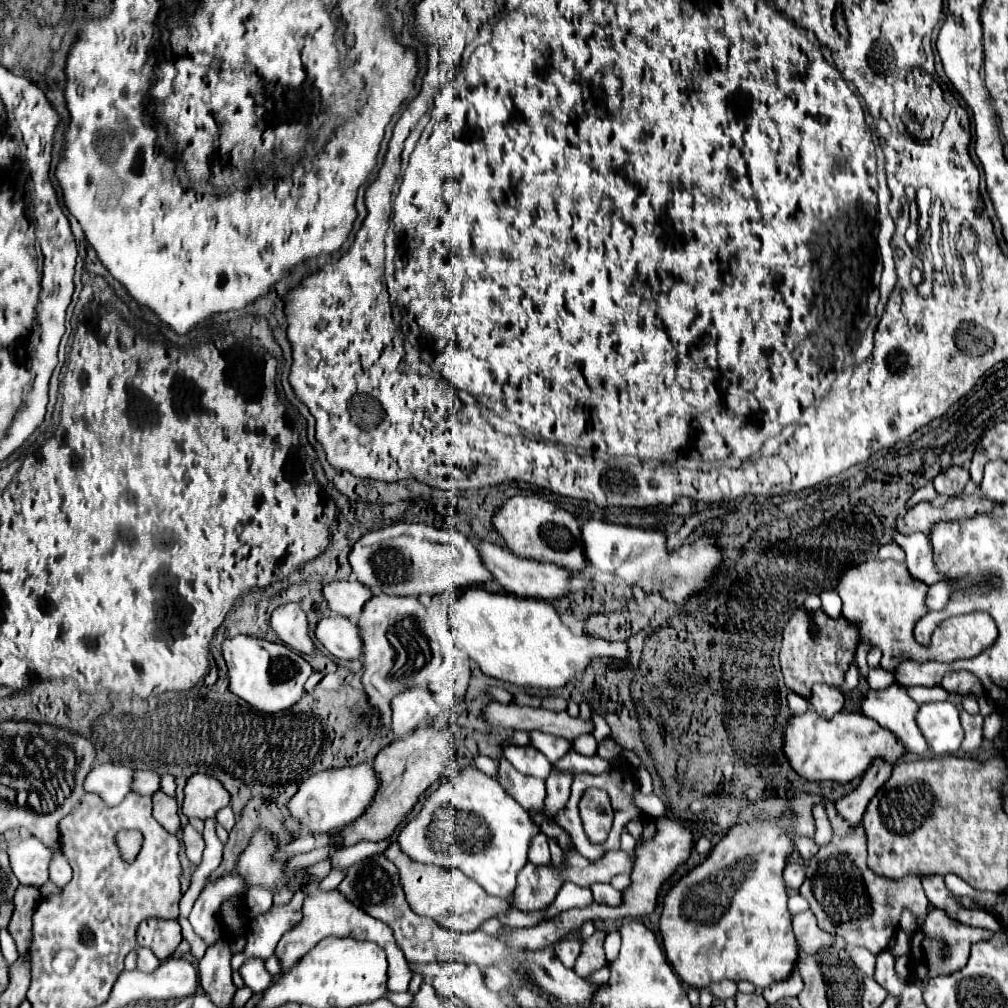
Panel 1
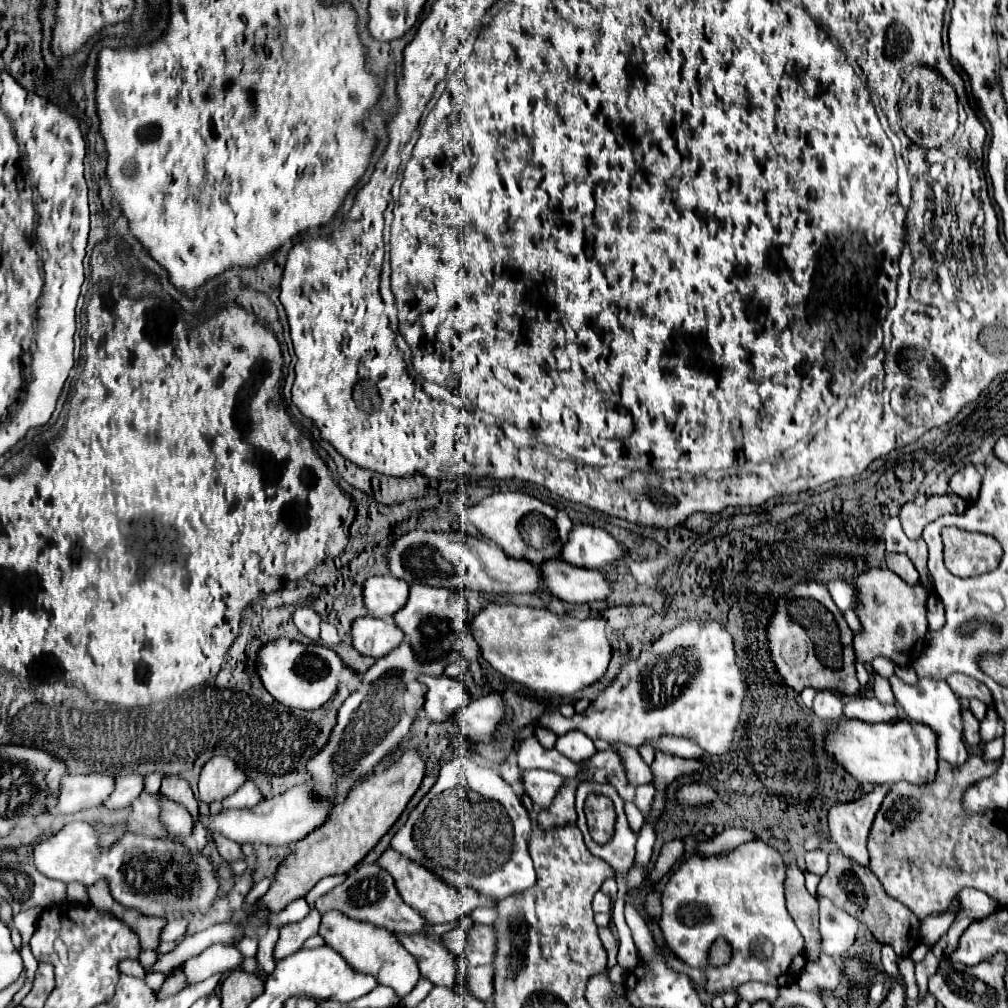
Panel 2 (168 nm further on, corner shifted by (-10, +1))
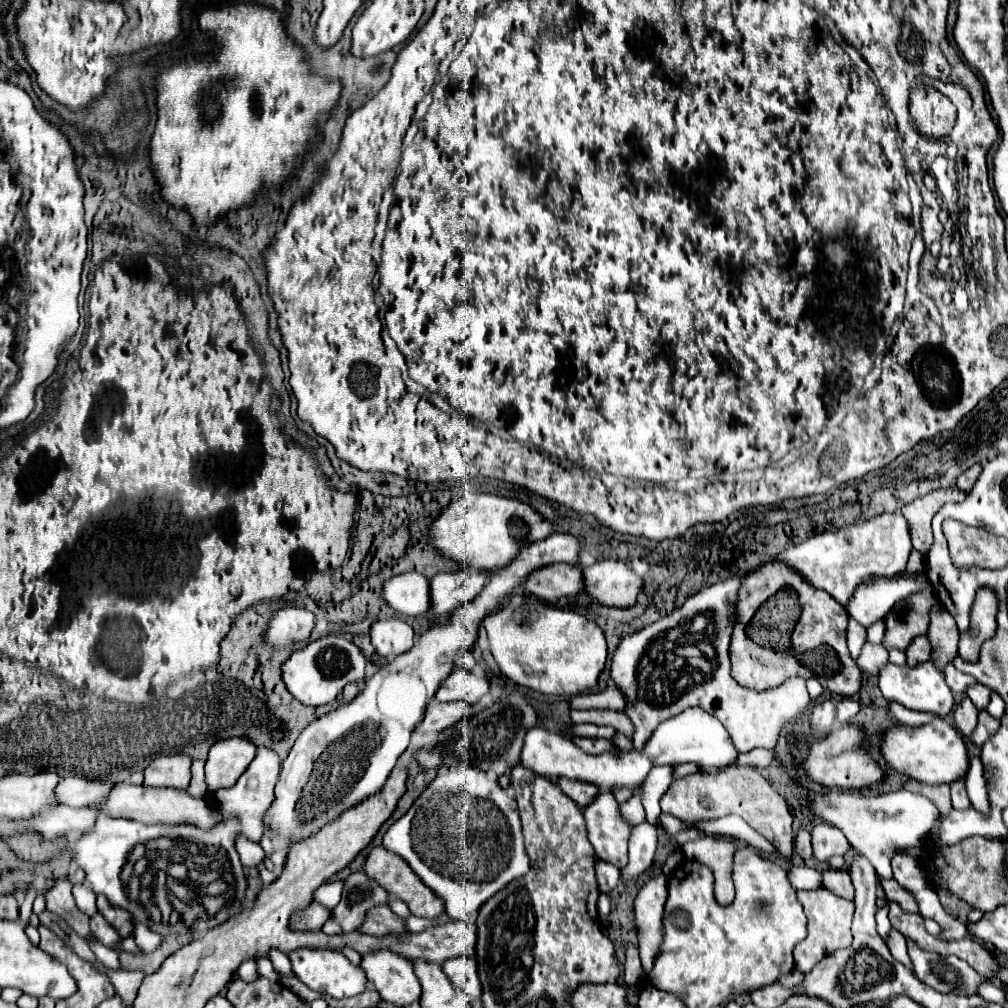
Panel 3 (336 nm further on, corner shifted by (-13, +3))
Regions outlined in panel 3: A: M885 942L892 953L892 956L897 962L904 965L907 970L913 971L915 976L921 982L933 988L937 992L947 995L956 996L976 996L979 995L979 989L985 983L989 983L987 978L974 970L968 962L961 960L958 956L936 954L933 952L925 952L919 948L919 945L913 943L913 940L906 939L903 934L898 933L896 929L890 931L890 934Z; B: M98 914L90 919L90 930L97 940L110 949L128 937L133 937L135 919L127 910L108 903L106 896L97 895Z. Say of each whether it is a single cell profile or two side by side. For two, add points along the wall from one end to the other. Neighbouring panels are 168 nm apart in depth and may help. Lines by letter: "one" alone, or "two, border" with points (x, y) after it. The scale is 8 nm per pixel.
A: two, border (907, 939), (907, 952), (913, 970)
B: two, border (98, 913), (115, 929), (122, 939)

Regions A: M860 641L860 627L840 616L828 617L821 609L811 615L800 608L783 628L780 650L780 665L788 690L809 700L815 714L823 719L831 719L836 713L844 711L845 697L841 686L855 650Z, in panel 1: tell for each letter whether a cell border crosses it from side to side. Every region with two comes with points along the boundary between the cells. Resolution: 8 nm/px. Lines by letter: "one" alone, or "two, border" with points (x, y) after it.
A: two, border (840, 687), (826, 682), (818, 682), (811, 689), (809, 699)

